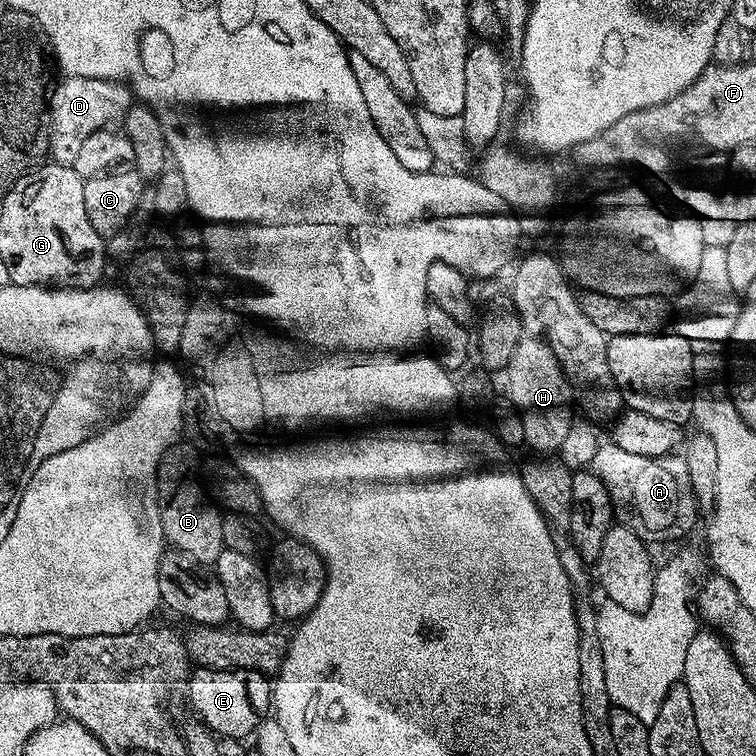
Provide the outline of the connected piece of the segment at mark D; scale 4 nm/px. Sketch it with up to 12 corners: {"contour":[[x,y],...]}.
{"contour":[[70,76],[50,93],[48,151],[70,166],[90,134],[123,121],[128,85]]}

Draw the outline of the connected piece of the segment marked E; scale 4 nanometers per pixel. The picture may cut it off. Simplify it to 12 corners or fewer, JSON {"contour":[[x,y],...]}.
{"contour":[[197,667],[188,700],[220,738],[269,715],[273,681],[254,668]]}

